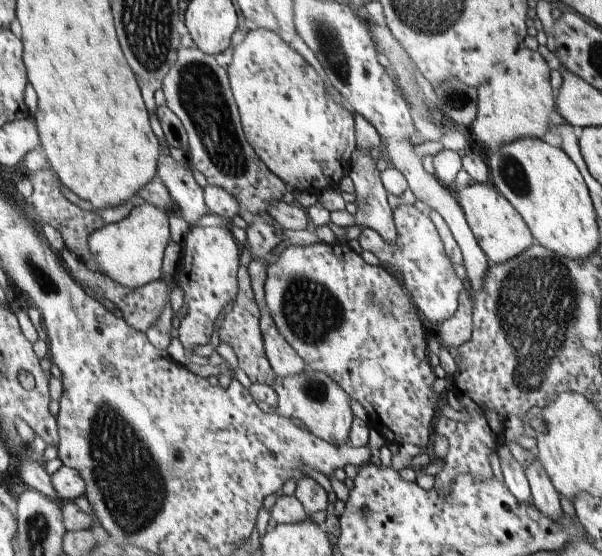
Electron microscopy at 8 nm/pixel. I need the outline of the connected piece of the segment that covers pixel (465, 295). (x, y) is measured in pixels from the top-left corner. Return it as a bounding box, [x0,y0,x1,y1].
[438,291,474,347]

